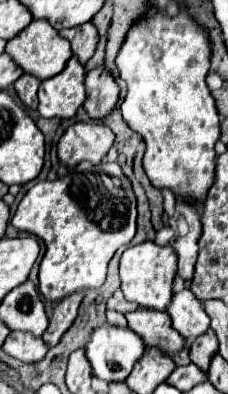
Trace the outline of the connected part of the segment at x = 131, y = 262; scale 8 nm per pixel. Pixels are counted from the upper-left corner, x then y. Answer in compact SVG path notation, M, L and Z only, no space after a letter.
M153 241L131 245L121 255L121 265L119 265L121 291L127 297L127 301L135 301L135 303L139 303L141 307L147 307L147 309L165 311L171 297L173 297L171 285L173 285L173 279L175 279L175 271L177 271L177 255L171 249L171 245L159 247Z

